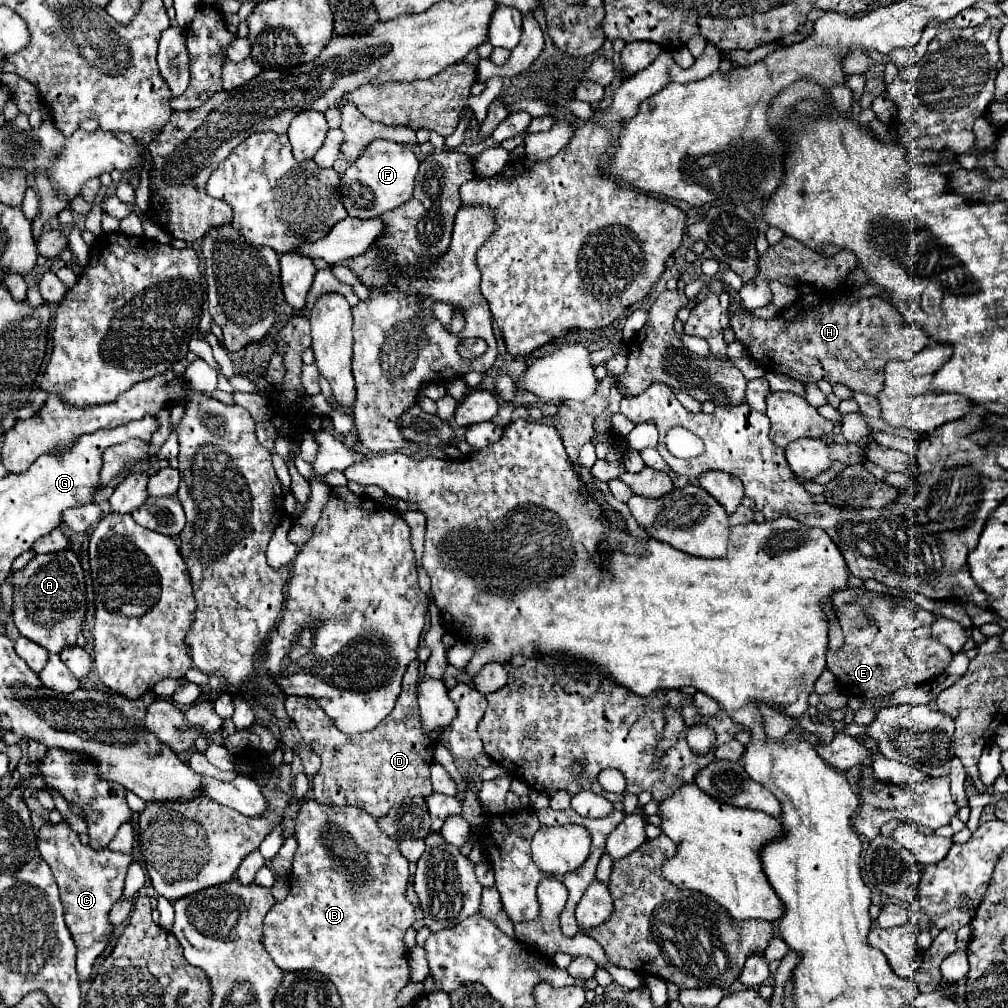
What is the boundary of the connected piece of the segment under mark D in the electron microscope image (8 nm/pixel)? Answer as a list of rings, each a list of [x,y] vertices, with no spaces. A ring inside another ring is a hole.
[[[414,660],[403,676],[403,688],[393,713],[389,713],[375,729],[355,737],[339,733],[333,721],[323,713],[323,709],[319,709],[317,701],[311,701],[311,697],[287,697],[287,715],[295,721],[307,747],[321,757],[321,769],[313,779],[315,801],[333,807],[353,805],[379,819],[407,797],[427,797],[433,793],[429,781],[429,761],[433,761],[433,749],[439,735],[435,733],[427,737],[419,729],[417,681],[419,662]]]

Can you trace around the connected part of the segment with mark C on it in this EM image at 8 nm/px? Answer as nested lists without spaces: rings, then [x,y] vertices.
[[[65,823],[57,825],[43,825],[39,829],[39,855],[51,867],[55,881],[59,885],[63,909],[65,909],[65,923],[77,947],[77,973],[81,981],[91,977],[91,969],[95,959],[107,949],[109,939],[113,935],[113,925],[109,923],[111,907],[121,899],[127,869],[133,863],[133,855],[129,853],[115,853],[109,849],[95,851],[89,845],[79,843],[79,835]]]

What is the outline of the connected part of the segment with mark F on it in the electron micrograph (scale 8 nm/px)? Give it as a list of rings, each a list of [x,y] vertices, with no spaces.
[[[373,141],[365,153],[341,177],[341,197],[347,213],[359,219],[379,217],[385,211],[397,209],[413,197],[413,181],[419,161],[409,147],[393,141]]]

